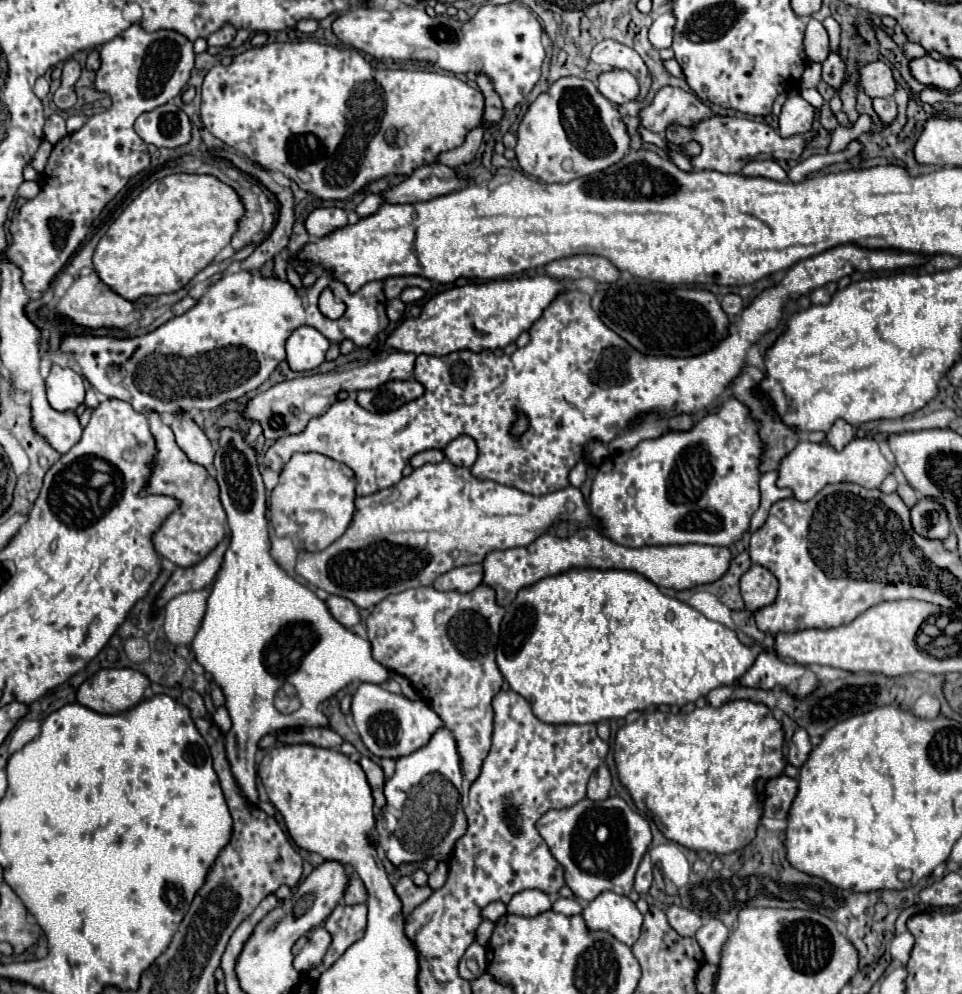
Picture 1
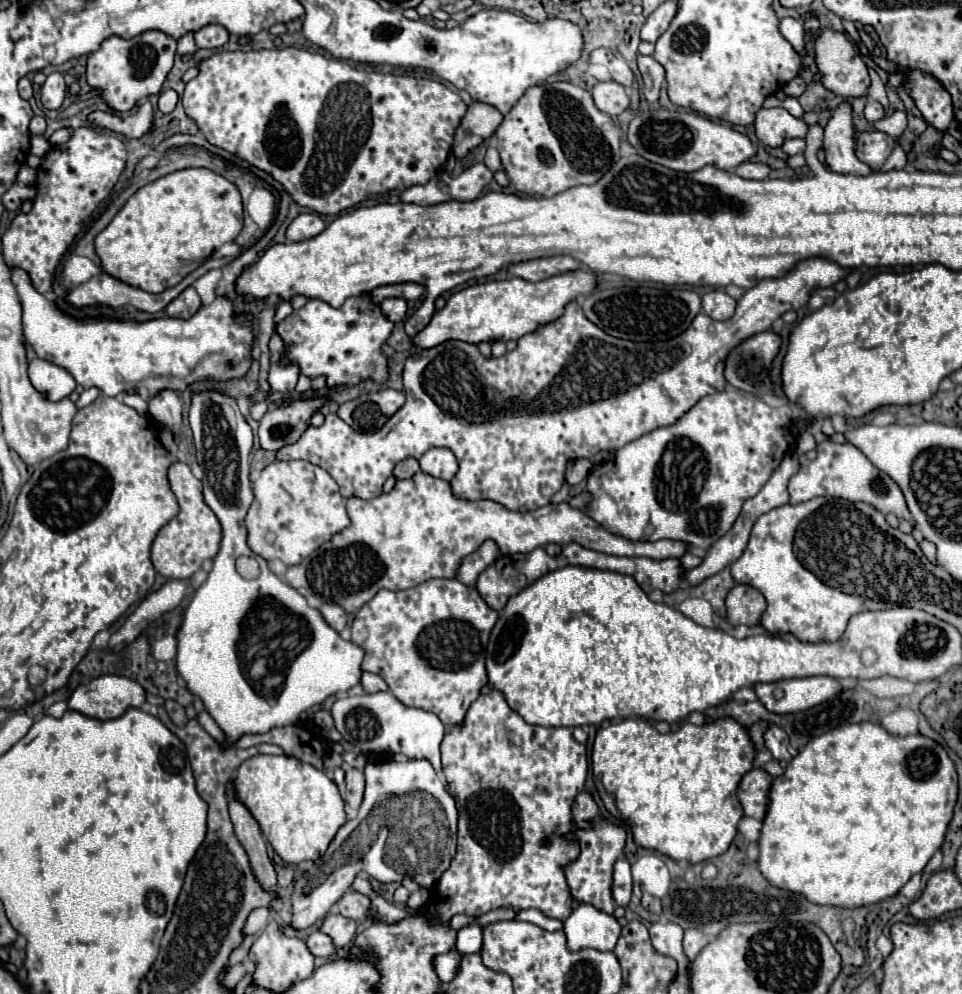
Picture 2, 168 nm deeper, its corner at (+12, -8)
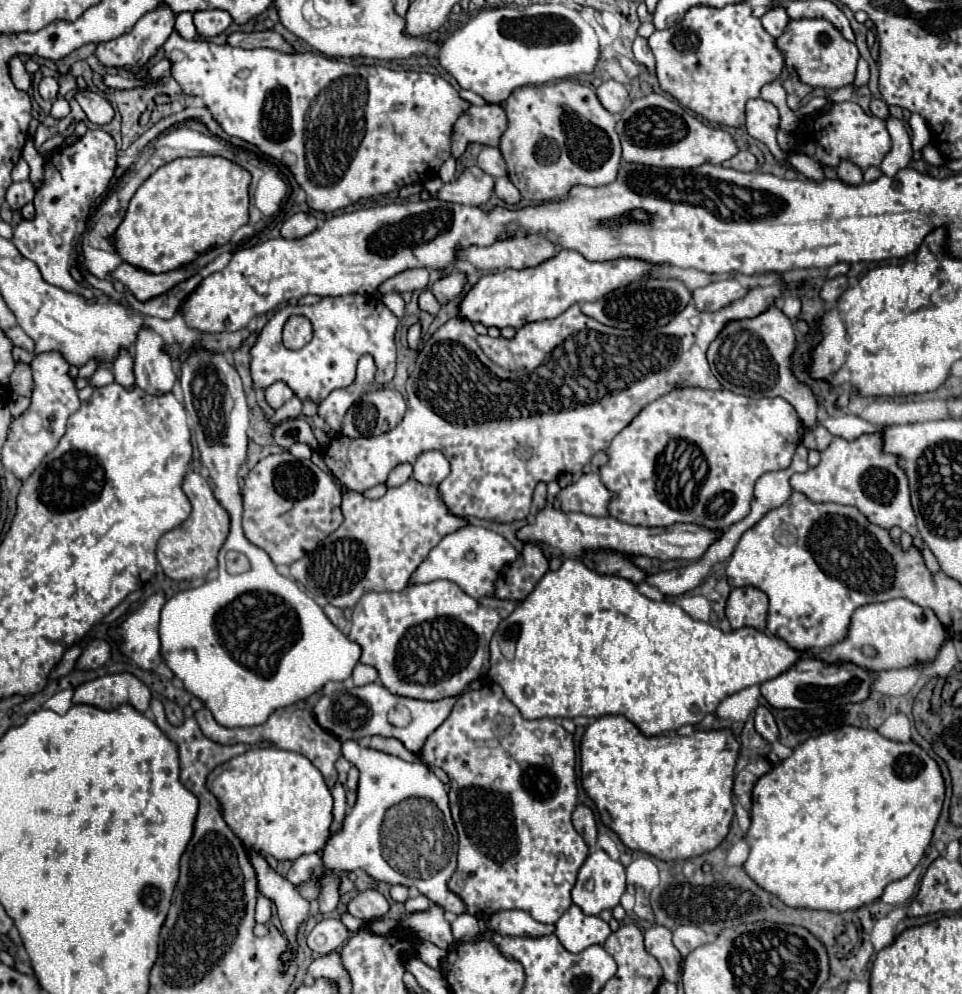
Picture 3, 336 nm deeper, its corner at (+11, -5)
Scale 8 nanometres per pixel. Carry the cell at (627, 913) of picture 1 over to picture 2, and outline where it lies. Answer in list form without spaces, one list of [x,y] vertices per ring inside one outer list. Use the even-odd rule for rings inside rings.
[[[578,905],[564,921],[564,933],[570,951],[580,951],[584,947],[612,951],[620,939],[622,927],[614,915],[608,915],[594,905]]]

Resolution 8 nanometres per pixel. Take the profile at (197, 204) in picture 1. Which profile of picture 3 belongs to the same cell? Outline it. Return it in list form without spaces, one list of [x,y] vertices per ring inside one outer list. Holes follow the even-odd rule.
[[[193,156],[167,162],[151,174],[131,198],[127,214],[113,236],[113,244],[123,260],[133,266],[153,274],[175,270],[177,266],[195,260],[197,254],[227,244],[235,230],[249,222],[249,184],[251,174],[243,166],[221,156]]]

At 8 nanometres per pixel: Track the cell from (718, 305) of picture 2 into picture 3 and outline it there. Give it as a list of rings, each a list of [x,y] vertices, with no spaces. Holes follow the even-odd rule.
[[[727,278],[727,280],[717,280],[711,282],[703,288],[697,288],[691,292],[691,298],[697,306],[697,310],[719,310],[729,306],[733,300],[743,298],[749,292],[749,288],[741,286],[735,278]]]

